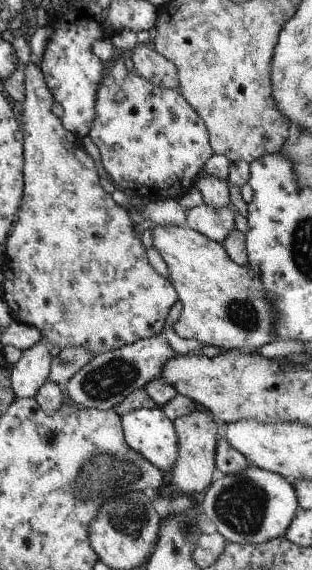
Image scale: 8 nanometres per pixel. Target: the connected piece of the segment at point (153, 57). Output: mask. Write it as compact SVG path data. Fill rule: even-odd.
M138 43L129 53L134 64L134 72L139 76L155 86L160 86L160 89L178 89L179 74L176 72L176 66L155 51L153 46Z

